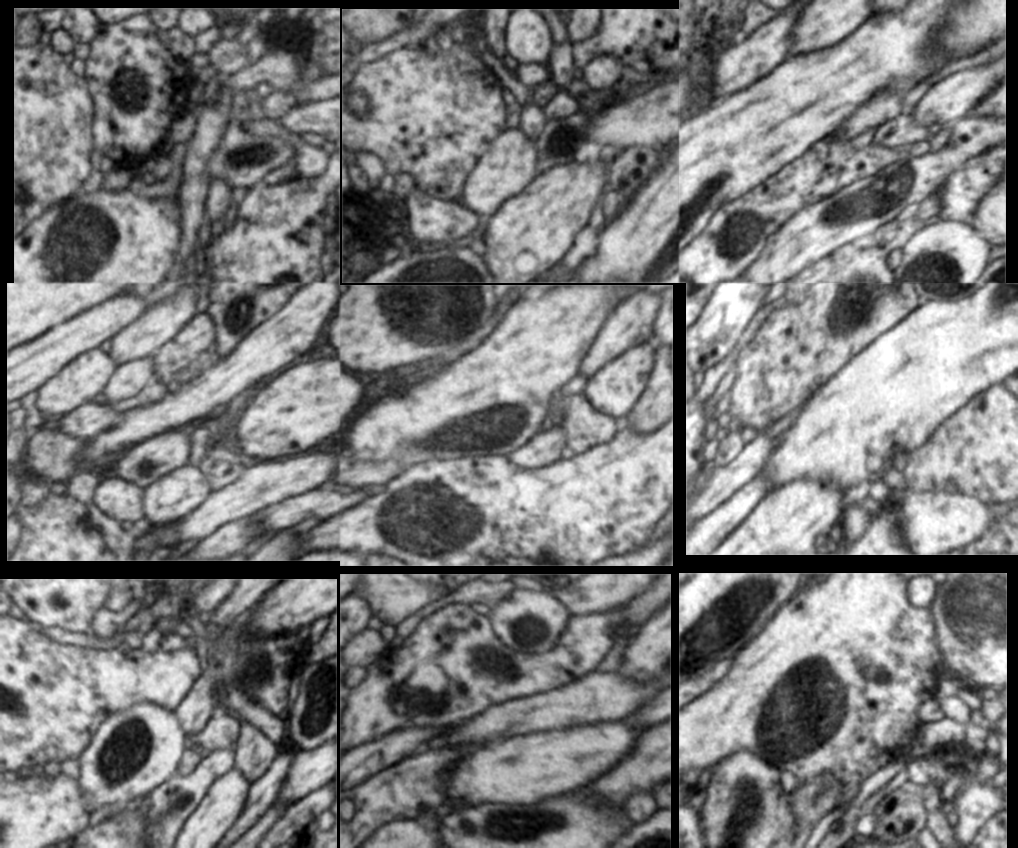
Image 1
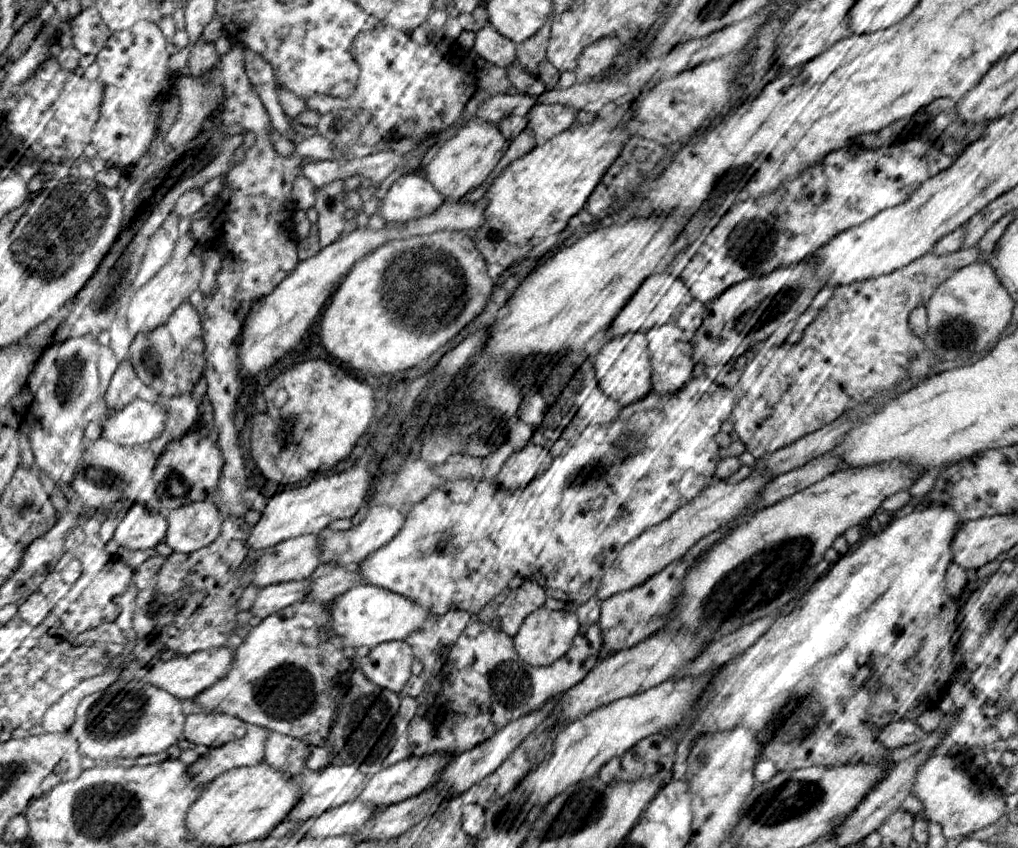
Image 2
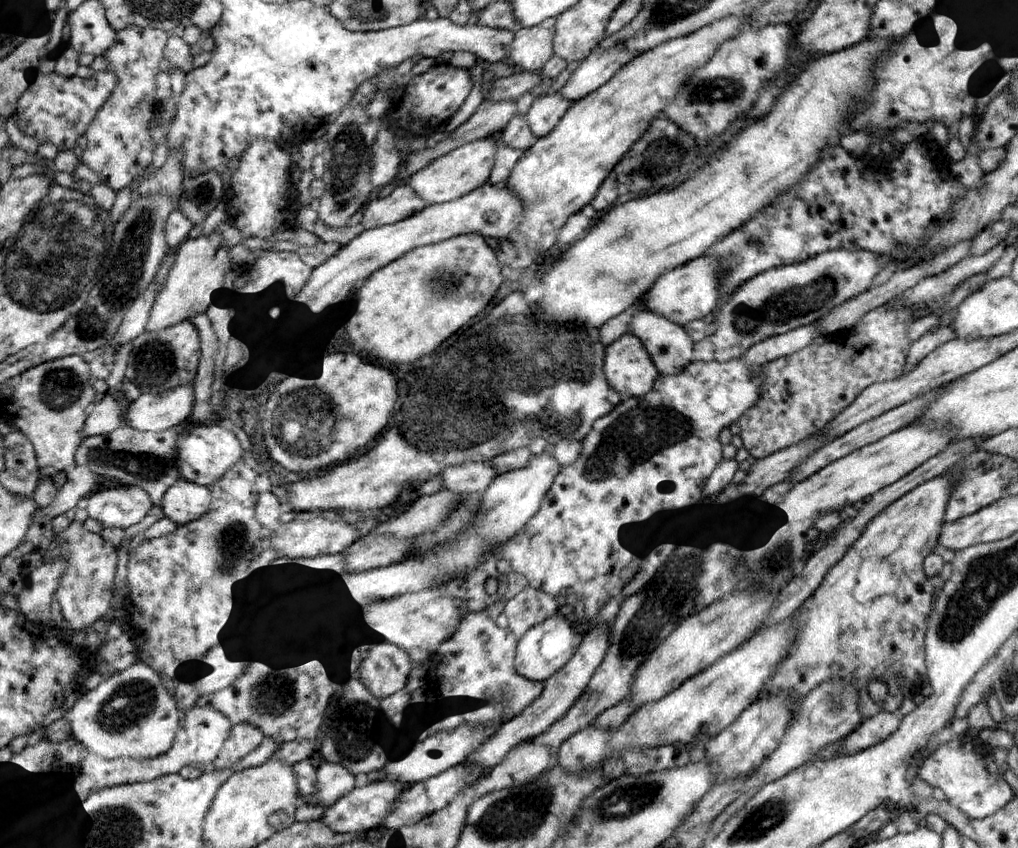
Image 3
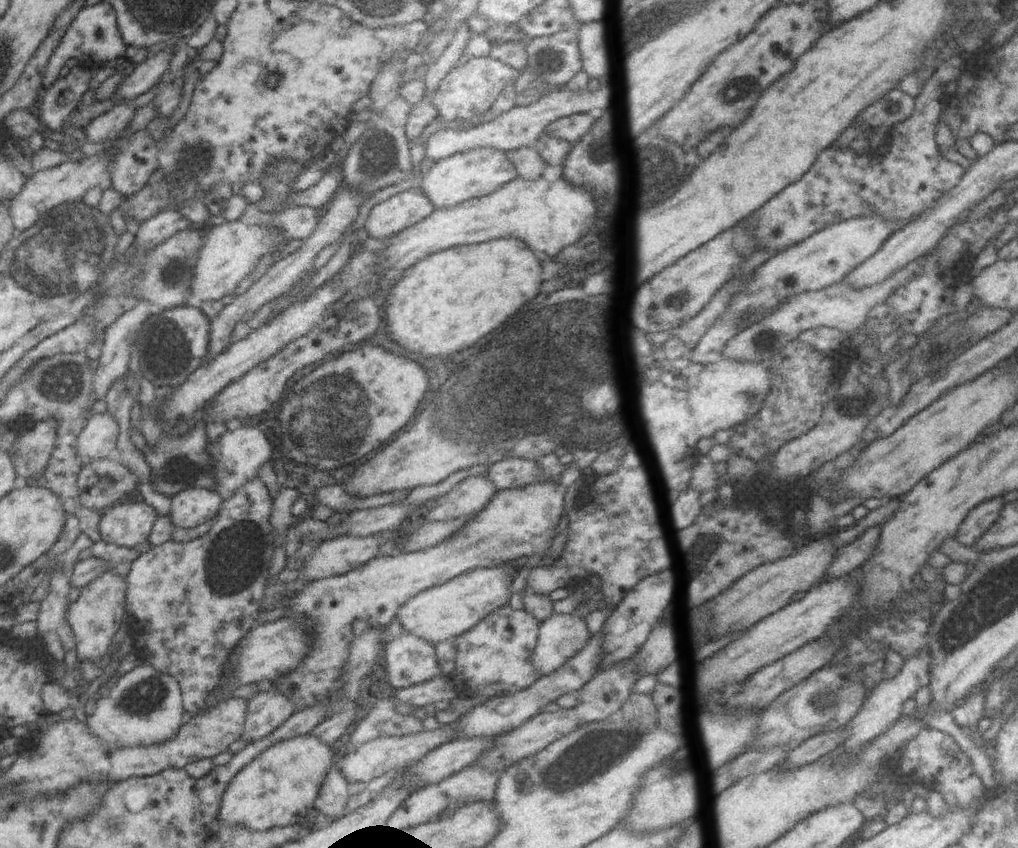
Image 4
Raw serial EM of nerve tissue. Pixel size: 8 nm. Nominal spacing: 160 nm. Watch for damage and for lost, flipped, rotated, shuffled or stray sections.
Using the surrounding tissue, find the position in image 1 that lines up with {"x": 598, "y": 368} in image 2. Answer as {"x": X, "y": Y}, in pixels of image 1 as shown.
{"x": 599, "y": 385}

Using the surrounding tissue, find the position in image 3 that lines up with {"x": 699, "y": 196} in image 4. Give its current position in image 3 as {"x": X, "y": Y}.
{"x": 722, "y": 190}

